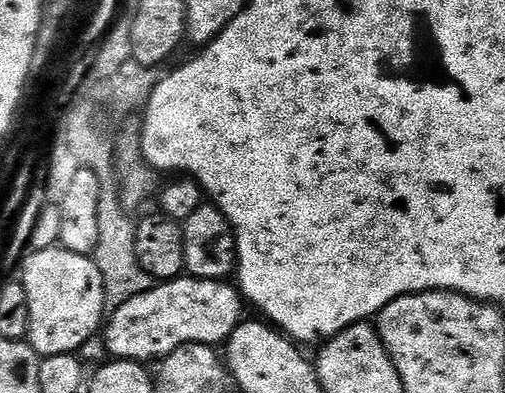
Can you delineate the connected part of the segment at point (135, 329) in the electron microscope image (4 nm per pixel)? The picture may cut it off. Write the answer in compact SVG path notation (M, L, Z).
M183 275L174 281L155 284L153 289L113 310L111 319L109 316L104 325L107 354L120 361L151 363L172 355L176 347L188 343L221 346L242 324L242 305L241 292L226 281L202 281L199 277Z

